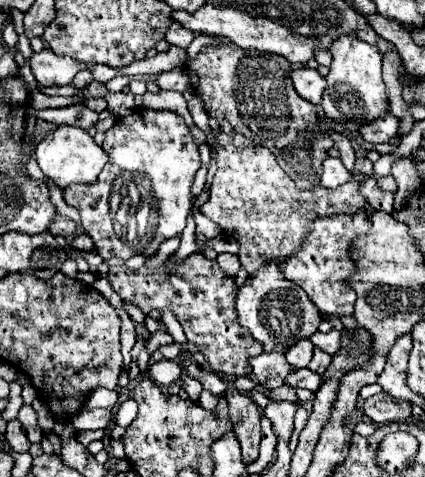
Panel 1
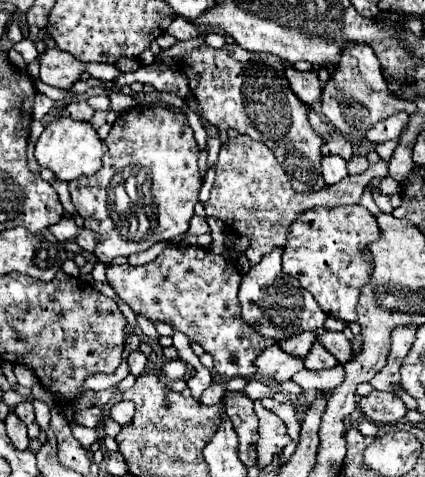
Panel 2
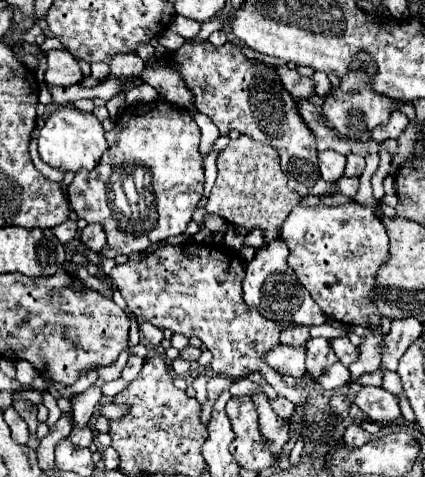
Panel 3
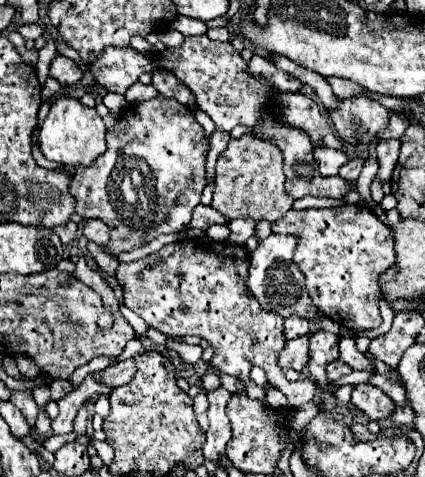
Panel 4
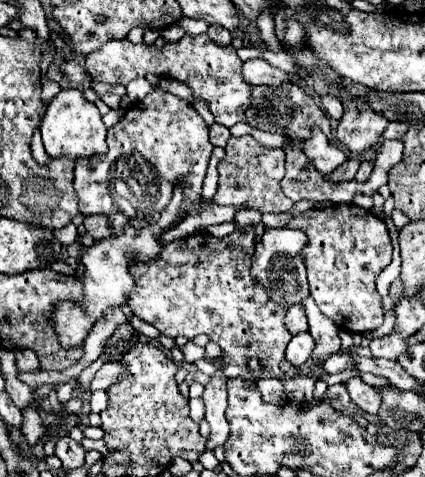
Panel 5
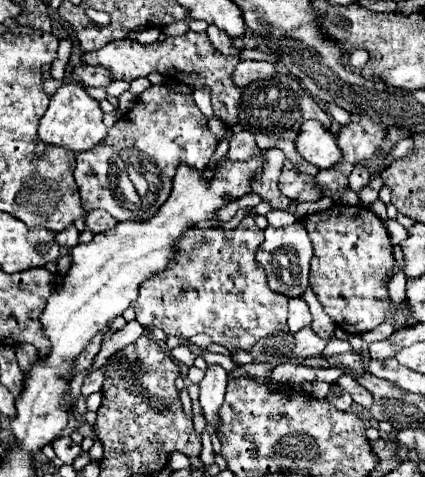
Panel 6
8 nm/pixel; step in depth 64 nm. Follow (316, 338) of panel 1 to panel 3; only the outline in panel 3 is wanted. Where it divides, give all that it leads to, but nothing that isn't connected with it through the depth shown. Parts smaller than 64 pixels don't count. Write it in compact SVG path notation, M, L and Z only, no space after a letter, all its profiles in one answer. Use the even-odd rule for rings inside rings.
M346 336L330 338L328 342L344 366L348 366L348 364L352 364L352 360L356 360L356 346Z

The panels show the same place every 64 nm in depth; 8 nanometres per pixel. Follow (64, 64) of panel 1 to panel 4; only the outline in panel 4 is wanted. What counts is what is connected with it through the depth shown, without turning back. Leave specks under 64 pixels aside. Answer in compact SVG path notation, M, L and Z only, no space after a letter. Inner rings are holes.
M56 54L50 62L50 78L58 80L60 86L74 86L76 82L82 80L82 70L74 60Z

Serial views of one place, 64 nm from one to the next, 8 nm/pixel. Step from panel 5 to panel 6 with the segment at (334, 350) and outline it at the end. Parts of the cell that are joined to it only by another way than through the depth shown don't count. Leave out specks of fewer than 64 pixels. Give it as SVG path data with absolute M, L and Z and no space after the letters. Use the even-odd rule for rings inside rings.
M308 288L308 292L306 292L302 298L304 298L304 302L308 304L310 314L312 314L312 324L310 324L310 328L312 328L320 338L324 338L324 340L334 338L334 328L336 328L336 326L334 326L334 320L324 314L324 310L320 308L320 302L318 302L316 296L312 294L312 288Z

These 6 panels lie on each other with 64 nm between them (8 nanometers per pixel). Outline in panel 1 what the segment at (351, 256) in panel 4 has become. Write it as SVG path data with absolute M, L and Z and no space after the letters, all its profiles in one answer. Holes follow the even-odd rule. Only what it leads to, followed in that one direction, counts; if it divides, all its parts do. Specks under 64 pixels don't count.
M358 212L356 216L332 216L332 220L318 220L312 224L312 234L308 234L308 240L304 240L304 248L300 248L300 252L288 260L288 264L284 264L284 276L298 284L322 314L352 314L356 294L344 280L356 270L356 266L352 266L352 260L348 258L348 248L352 238L368 232L368 228L370 224L366 212Z

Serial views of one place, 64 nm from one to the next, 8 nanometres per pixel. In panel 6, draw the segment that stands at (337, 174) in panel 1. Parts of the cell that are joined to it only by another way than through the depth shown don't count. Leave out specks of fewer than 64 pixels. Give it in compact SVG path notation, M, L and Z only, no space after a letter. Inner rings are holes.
M316 120L304 122L304 128L296 140L296 148L306 162L318 166L320 170L332 168L342 160L342 152L336 144L334 134Z

